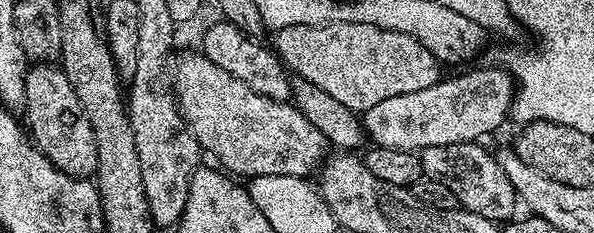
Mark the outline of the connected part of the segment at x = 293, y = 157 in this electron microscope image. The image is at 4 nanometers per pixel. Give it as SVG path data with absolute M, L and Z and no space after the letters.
M204 54L184 55L174 63L174 78L171 80L172 89L176 97L176 106L180 108L180 115L200 142L201 148L208 151L217 159L225 172L233 176L253 175L298 175L308 177L317 170L321 160L325 158L326 144L322 133L306 121L306 117L291 102L262 97L262 93L254 93L246 81L238 81L226 73L226 69L218 69L214 61L210 61Z

